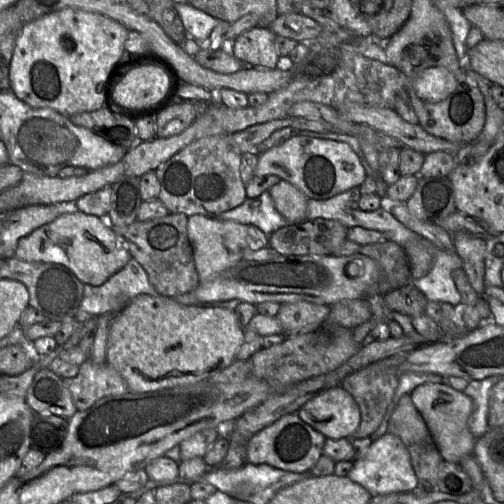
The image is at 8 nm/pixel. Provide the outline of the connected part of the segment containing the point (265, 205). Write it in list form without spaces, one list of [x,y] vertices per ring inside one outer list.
[[[269,191],[263,192],[256,198],[247,197],[241,205],[222,212],[217,217],[220,220],[254,225],[267,236],[289,224],[287,219],[276,210]]]

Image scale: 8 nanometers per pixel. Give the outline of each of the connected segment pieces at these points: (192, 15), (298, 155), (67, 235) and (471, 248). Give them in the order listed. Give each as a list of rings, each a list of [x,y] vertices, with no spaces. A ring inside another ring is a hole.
[[[174,3],[186,32],[186,38],[192,38],[197,44],[205,43],[213,29],[221,22],[189,3]]]
[[[293,136],[258,156],[256,176],[276,175],[303,192],[309,199],[326,200],[353,187],[367,177],[358,155],[344,142],[309,136]]]
[[[80,210],[64,213],[54,221],[37,228],[31,234],[19,239],[14,256],[27,262],[61,264],[69,268],[84,285],[88,284],[93,286],[104,284],[132,258],[130,252],[120,242],[120,239],[106,218],[86,214]]]
[[[456,233],[452,241],[456,253],[462,259],[462,269],[476,293],[482,297],[485,291],[486,240]]]

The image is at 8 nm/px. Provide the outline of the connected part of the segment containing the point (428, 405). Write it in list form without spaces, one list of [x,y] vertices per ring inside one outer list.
[[[431,382],[417,386],[410,395],[445,461],[459,464],[462,457],[472,455],[477,438],[468,426],[468,419],[473,411],[473,401],[469,396],[448,384]]]

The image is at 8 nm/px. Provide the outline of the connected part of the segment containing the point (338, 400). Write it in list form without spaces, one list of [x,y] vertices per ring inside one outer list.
[[[334,386],[303,404],[297,415],[326,438],[350,438],[359,427],[359,406],[344,388]]]

